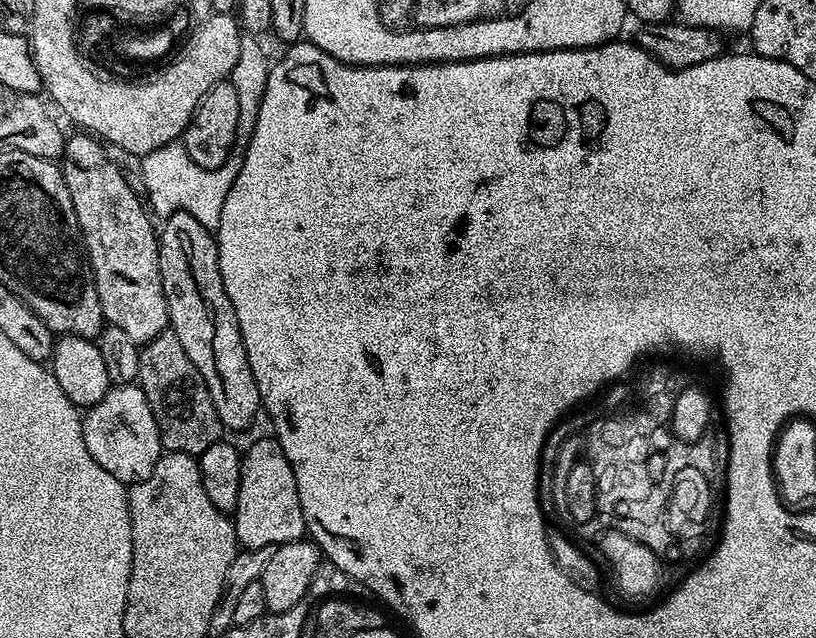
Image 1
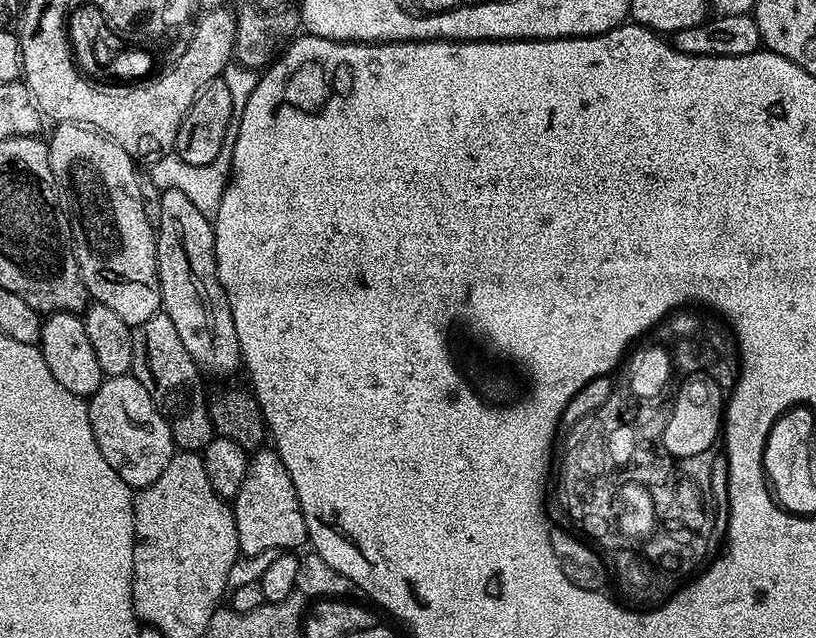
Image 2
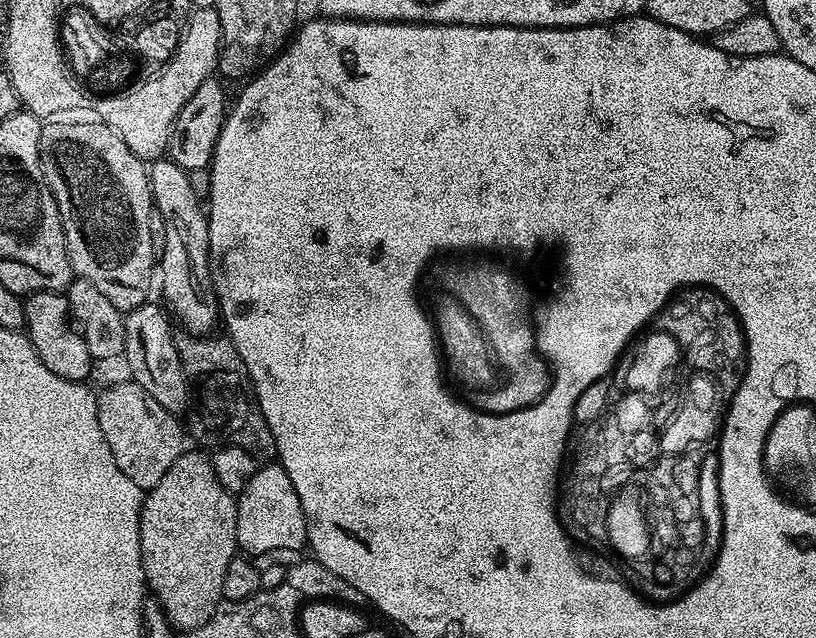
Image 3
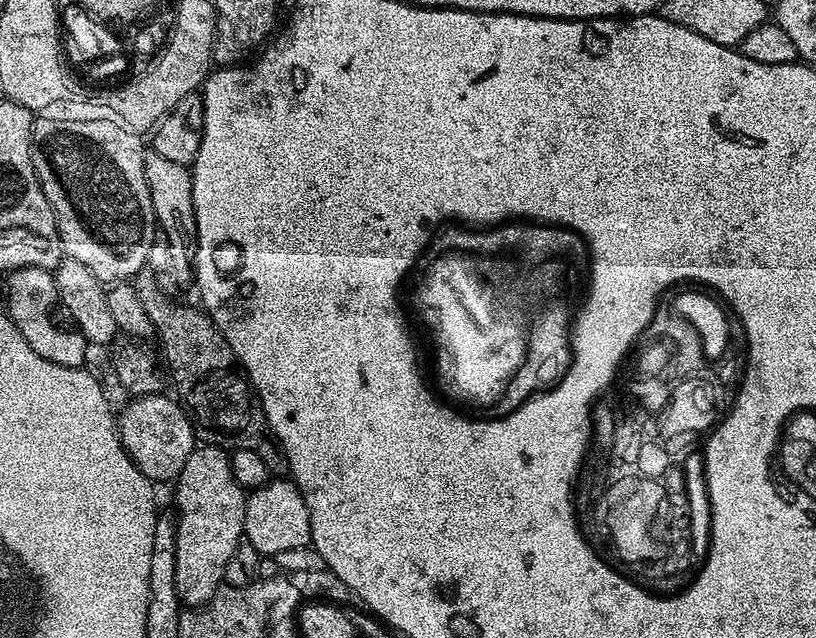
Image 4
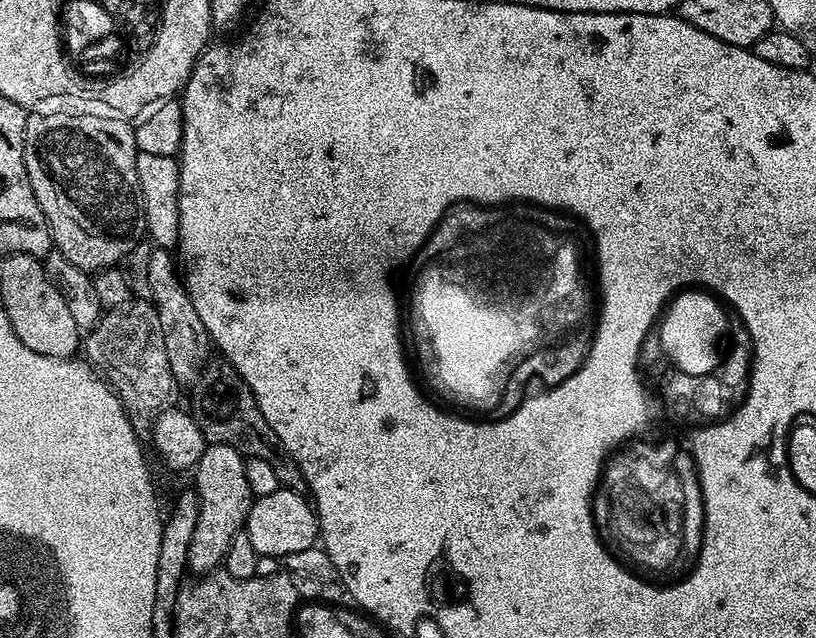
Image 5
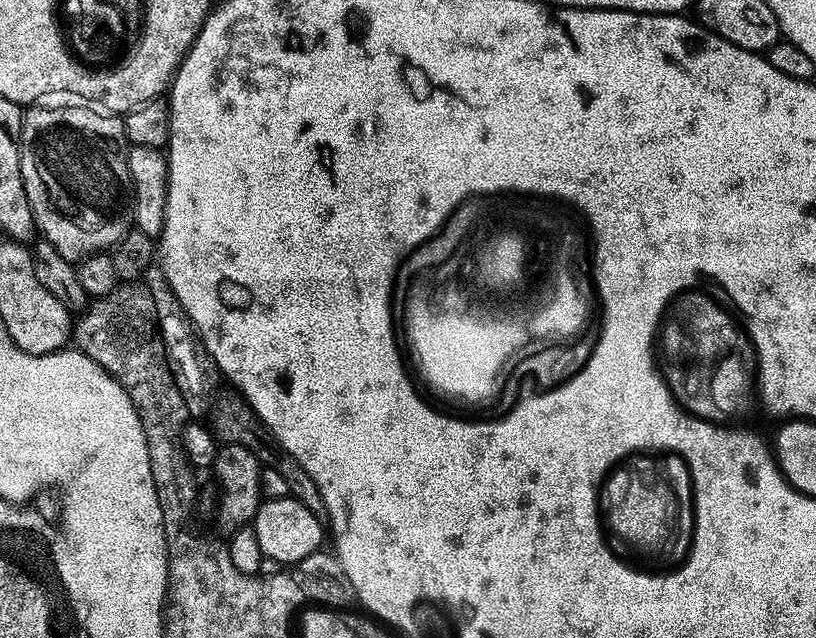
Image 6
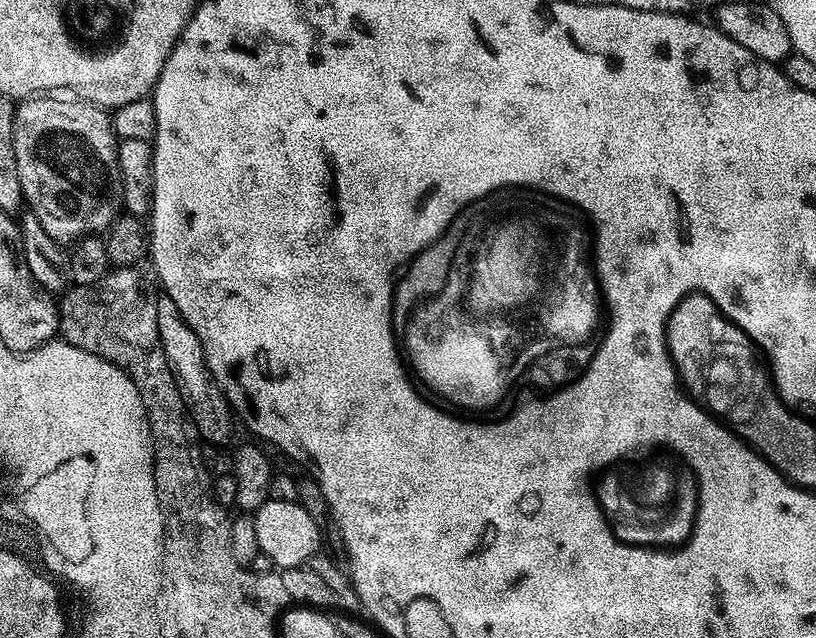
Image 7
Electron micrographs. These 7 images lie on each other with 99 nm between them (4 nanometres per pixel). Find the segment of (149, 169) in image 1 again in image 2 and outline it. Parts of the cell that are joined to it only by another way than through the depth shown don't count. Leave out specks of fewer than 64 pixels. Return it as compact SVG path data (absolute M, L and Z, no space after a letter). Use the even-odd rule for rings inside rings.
M233 62L224 68L221 78L227 84L232 99L232 114L228 128L226 128L225 141L222 142L221 153L218 154L214 162L210 162L206 166L190 165L184 160L180 154L165 154L151 165L152 180L151 182L157 189L177 188L182 190L182 194L186 194L186 198L190 198L190 202L194 202L194 206L198 206L198 210L202 210L205 214L214 214L218 210L218 206L222 202L222 194L226 190L228 181L232 175L232 155L234 154L234 145L238 142L239 130L242 127L242 115L246 110L246 105L250 100L254 87L259 80L259 73L253 69Z

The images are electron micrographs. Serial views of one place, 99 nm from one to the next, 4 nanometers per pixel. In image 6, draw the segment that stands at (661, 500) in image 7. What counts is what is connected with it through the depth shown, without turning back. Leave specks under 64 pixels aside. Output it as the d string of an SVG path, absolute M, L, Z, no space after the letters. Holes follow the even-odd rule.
M658 446L654 454L646 450L629 450L617 457L610 470L604 475L604 480L598 490L594 490L592 504L596 504L596 532L600 532L600 544L604 544L604 552L620 564L620 568L628 568L628 572L636 572L636 576L644 576L651 580L668 580L668 576L676 576L676 572L684 572L688 564L692 564L692 556L696 552L696 536L700 531L696 529L696 518L688 519L688 532L684 532L684 552L680 556L668 556L668 548L644 548L644 544L636 544L636 540L628 540L628 536L619 536L616 528L612 528L612 516L608 516L608 504L604 504L604 492L608 492L608 484L612 484L612 476L632 476L640 488L648 488L648 496L656 496L656 500L672 500L676 504L676 512L694 512L694 501L698 494L696 471L690 470L690 462L680 453L680 446Z

